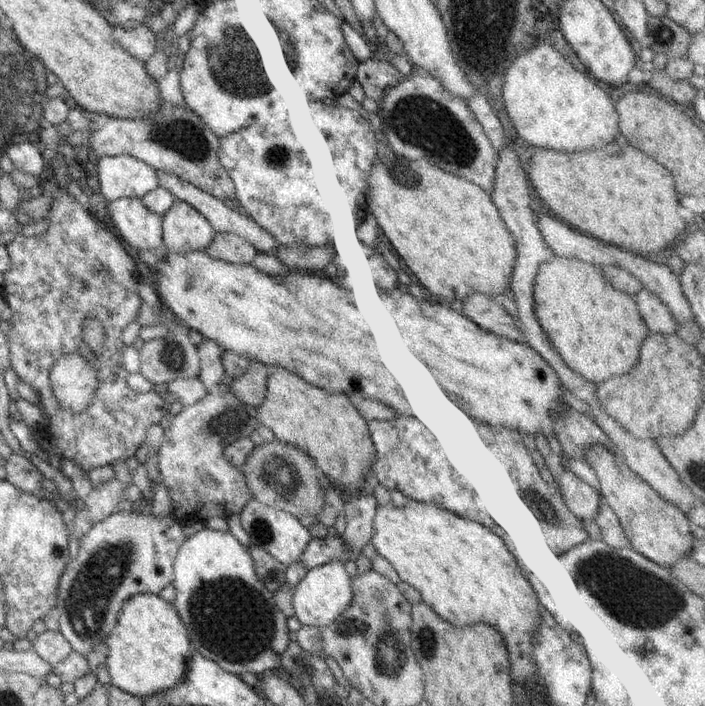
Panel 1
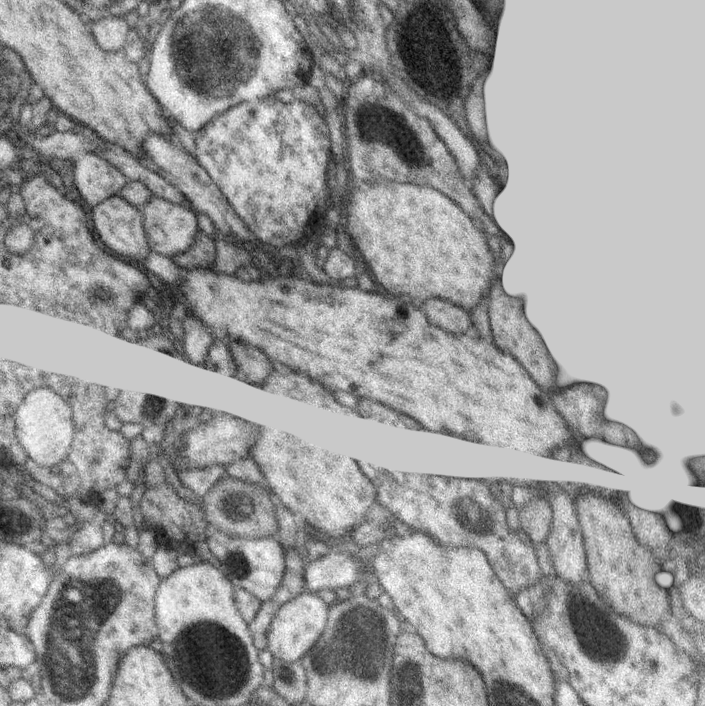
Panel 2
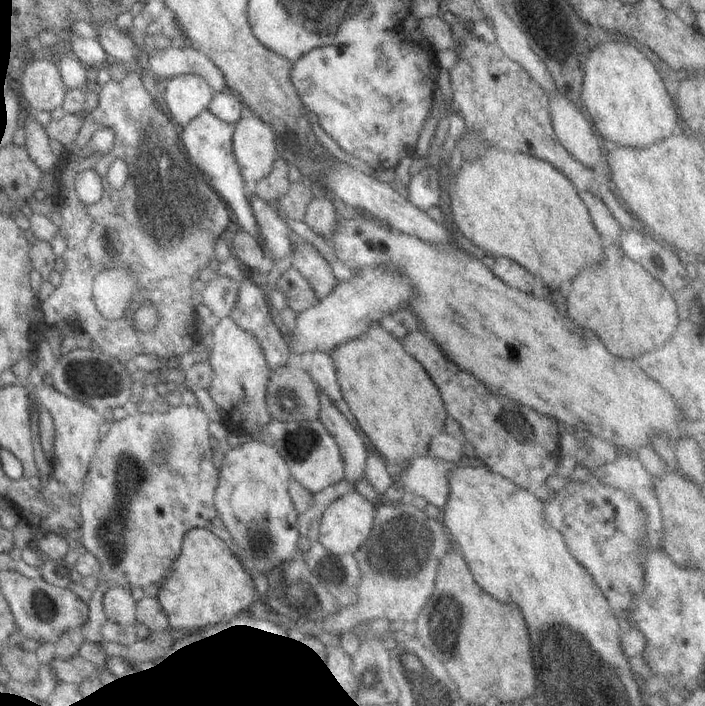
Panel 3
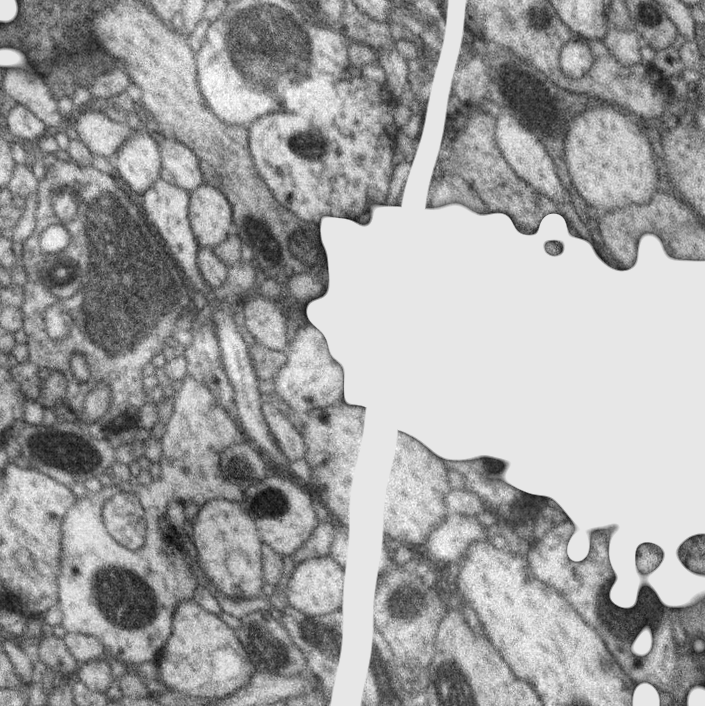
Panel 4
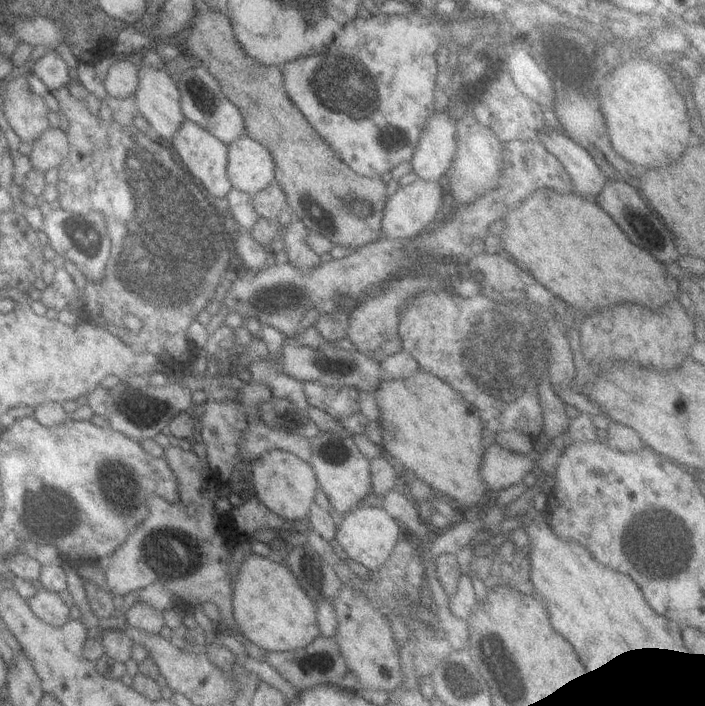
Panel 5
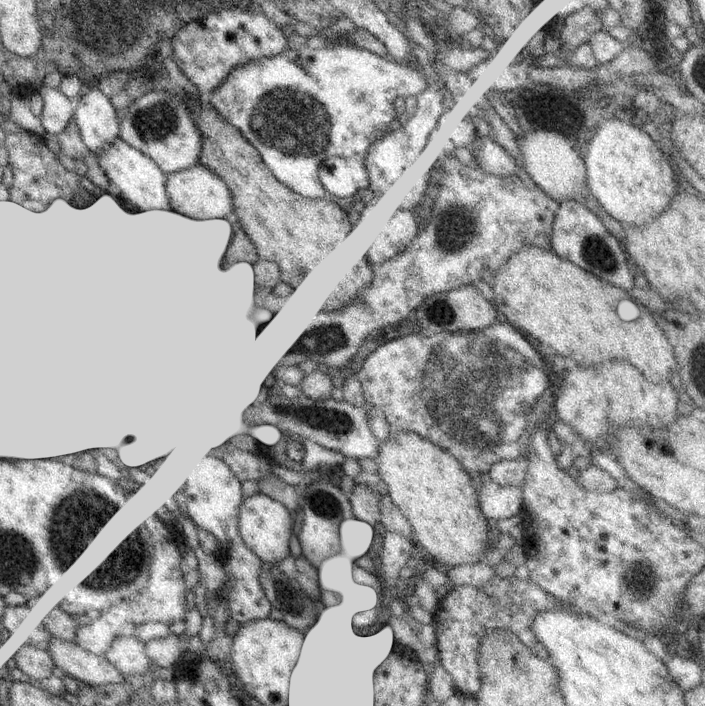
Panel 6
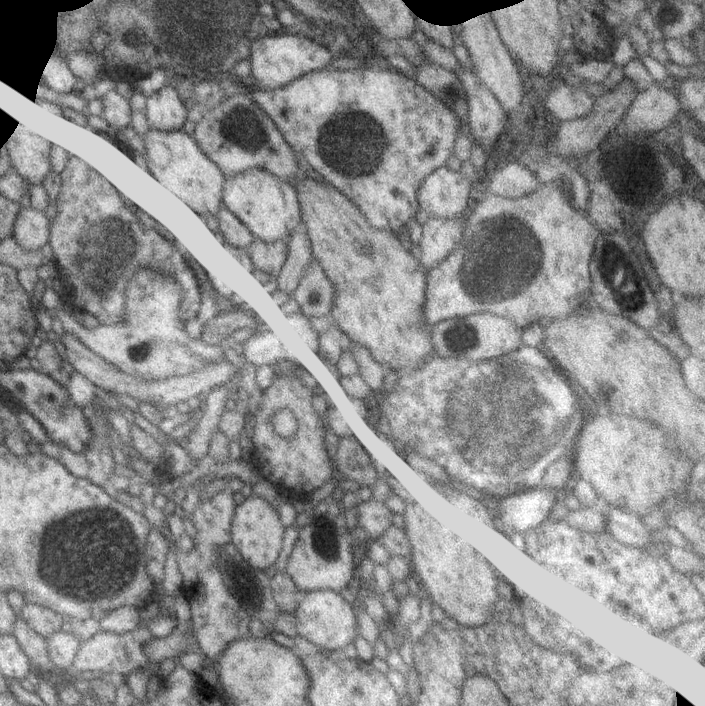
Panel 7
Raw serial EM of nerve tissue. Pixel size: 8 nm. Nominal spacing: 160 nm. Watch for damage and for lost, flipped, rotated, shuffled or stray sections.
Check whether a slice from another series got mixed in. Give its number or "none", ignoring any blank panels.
none

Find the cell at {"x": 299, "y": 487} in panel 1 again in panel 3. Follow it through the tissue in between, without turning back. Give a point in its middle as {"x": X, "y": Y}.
{"x": 291, "y": 396}

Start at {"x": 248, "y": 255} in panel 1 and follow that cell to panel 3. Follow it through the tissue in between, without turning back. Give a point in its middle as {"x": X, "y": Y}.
{"x": 269, "y": 189}

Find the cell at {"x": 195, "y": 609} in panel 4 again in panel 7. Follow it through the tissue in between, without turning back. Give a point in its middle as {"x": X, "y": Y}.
{"x": 267, "y": 683}

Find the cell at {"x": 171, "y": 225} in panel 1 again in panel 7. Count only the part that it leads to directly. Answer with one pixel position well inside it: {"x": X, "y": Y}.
{"x": 270, "y": 208}

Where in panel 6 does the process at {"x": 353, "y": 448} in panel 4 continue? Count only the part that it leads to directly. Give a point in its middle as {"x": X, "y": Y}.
{"x": 423, "y": 481}

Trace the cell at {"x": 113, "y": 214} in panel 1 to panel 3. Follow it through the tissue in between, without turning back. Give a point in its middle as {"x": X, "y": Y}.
{"x": 207, "y": 142}

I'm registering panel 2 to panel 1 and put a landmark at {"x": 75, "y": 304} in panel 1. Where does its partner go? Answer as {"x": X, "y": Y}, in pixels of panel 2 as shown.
{"x": 51, "y": 301}

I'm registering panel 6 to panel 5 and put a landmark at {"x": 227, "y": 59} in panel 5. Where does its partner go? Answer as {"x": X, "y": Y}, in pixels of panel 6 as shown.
{"x": 170, "y": 97}

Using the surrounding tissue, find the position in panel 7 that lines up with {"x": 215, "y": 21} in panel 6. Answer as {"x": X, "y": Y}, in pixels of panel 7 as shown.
{"x": 294, "y": 36}

